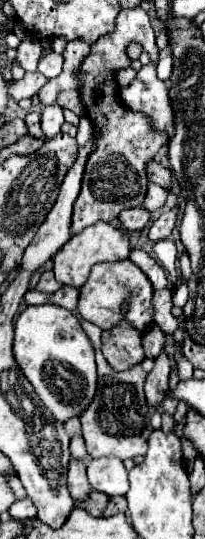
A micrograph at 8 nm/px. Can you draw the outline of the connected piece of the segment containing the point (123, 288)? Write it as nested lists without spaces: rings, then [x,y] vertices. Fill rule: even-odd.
[[[130,259],[116,261],[116,263],[98,263],[92,267],[92,273],[88,281],[80,287],[80,299],[78,299],[78,315],[84,321],[90,321],[98,325],[100,329],[110,329],[122,319],[130,319],[140,331],[146,331],[152,323],[152,283],[142,273],[140,267],[136,267]],[[122,307],[128,307],[126,313],[122,313]]]

